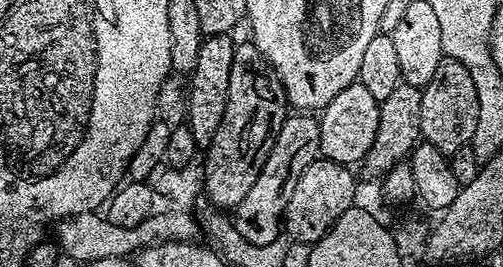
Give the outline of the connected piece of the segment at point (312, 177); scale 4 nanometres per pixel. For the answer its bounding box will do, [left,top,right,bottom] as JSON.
[283,159,357,247]

